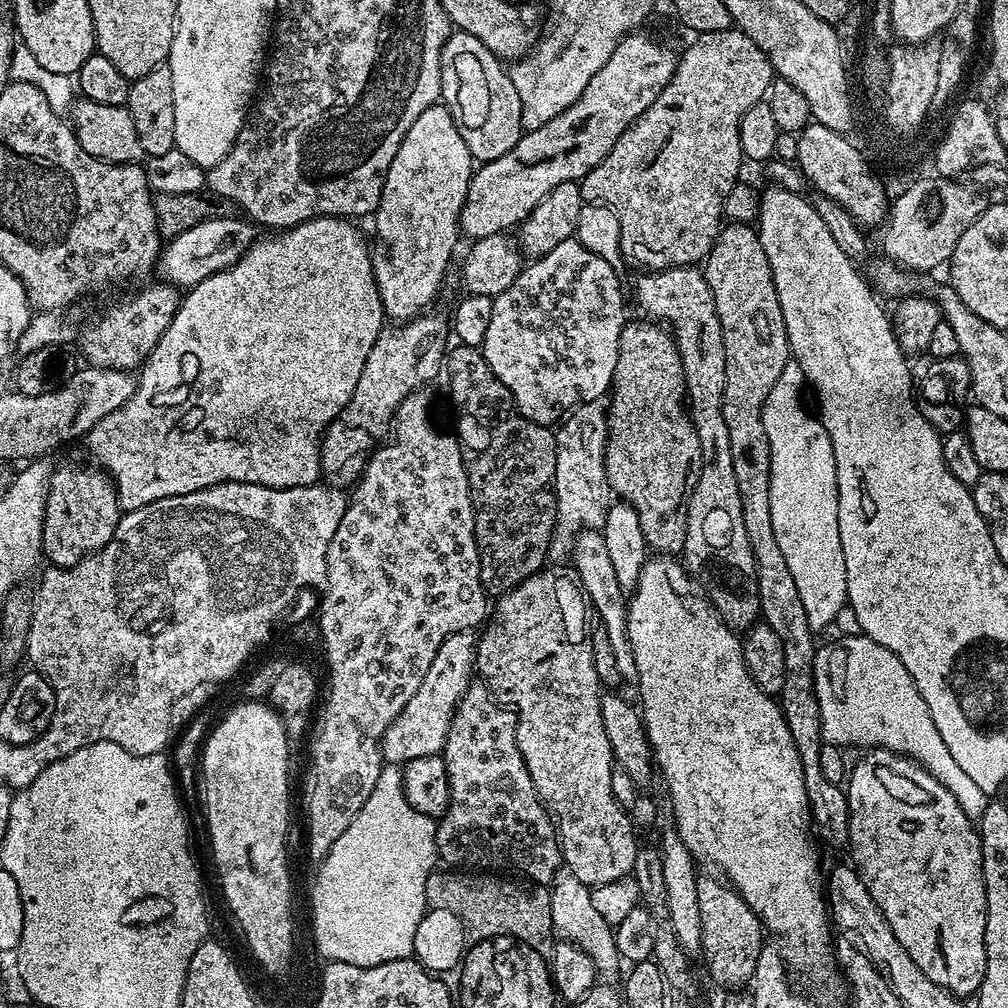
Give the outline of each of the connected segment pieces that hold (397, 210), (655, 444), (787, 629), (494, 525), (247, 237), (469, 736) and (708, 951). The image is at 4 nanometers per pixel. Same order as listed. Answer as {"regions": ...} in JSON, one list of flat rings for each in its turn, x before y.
{"regions":[[[437,102,431,104,426,110,422,110,422,114,418,114,418,118,414,118,414,126,410,126,410,130,406,130,406,134,402,138,402,146,398,146,398,154,394,154,394,162,390,162,390,170,384,179,382,186,382,198,380,204,376,207,374,213,374,221,376,220,376,236,382,243,371,249,372,272,376,275,376,285,380,291,382,298,382,306,384,307,384,315,392,322,405,322,414,319,425,311,424,308,436,295,440,292,440,283,444,280,444,271,448,268,448,263,452,260,452,251,456,248,456,236,461,235,460,231,460,211,466,202,466,194,468,193,468,183,472,180,474,171,474,161,470,150,466,146,466,142,462,142,462,134,458,134,458,126,454,122,454,118,448,113,443,103]],[[640,318,644,320,632,320,629,319,624,325,622,330,622,338,618,342,618,366,614,370,614,378,612,379,612,386,610,389,610,399,607,401,608,404,608,416,606,415,606,423,608,426,608,445,606,446,606,454,604,455,604,461,606,462,606,478,608,479,608,486,612,489,613,493,623,503,634,506,634,510,638,510,638,522,642,522,642,534,646,538,649,549,656,554,680,554,683,553,684,543,686,542,686,530,688,529,688,503,690,498,694,494,694,486,698,482,698,474,700,473,700,463,702,462,702,446,698,446,698,434,694,430,694,422,688,417,688,406,686,403,686,389,684,386,684,371,682,370,682,358,680,357,680,351,676,345,676,338,672,335,671,331,663,323,653,322,648,318]],[[725,223,721,227,720,233,716,236,714,246,708,252,707,260,703,261,702,271,706,282,710,286,710,294,714,294,714,306,718,310,718,322,722,322,722,342,726,346,726,382,724,383,724,393,722,394,722,418,726,418,726,430,730,430,730,455,734,457,734,478,738,481,738,494,742,498,742,516,744,525,746,526,746,536,750,538,752,553,756,558,756,577,758,578,758,594,760,595,760,614,763,623,770,626,770,630,774,630,774,634,778,634,778,638,782,638,782,650,784,651,784,685,778,694,779,703,784,709,784,717,786,718,786,726,790,726,790,734,794,738,794,746,798,746,798,758,802,758,802,766,804,767,804,785,806,786,806,796,808,805,812,809,812,821,815,829,820,832,819,839,829,844,832,848,849,847,848,839,850,838,850,810,848,809,848,794,841,785,830,782,830,778,826,778,826,774,822,774,822,765,820,765,820,755,822,754,822,746,824,739,822,738,822,714,818,706,818,694,814,686,814,678,812,677,812,667,816,661,816,649,818,641,816,641,817,633,810,626,810,621,806,616,806,609,802,606,802,597,798,595,798,586,794,586,794,578,790,574,790,566,786,566,786,558,782,554,782,546,778,546,778,538,774,538,774,522,770,518,770,478,772,477,772,451,770,450,770,442,766,436,766,426,762,422,762,410,766,398,770,394,770,390,774,390,774,382,778,382,778,374,782,374,782,370,790,362,790,349,788,347,788,335,786,334,786,322,782,318,782,306,778,302,778,294,774,286,774,278,770,270,770,262,766,258,766,250,762,250,762,242,760,241,759,231,752,224,734,224]],[[456,346,446,356,448,388,456,407,454,435,460,441,460,453,472,489,472,509,476,515,476,548,480,551,480,581,485,589,503,594,545,567,552,538,558,528,556,518,556,433,551,427,535,424,517,412,510,390,486,362,480,348]],[[217,214,211,220,198,222,198,226,193,226,191,230,171,237,169,244,172,245,169,248,167,245,161,251,158,261,158,272,160,268,161,274,164,275,161,277,169,284,187,290,237,264,258,239,258,233,255,232,257,229,247,219,239,219]],[[483,682,469,684,466,696,469,701,472,699,472,708,466,709,467,707,465,707,462,712,462,718,452,721,452,731,448,733,442,753,446,766,446,774,448,775,448,808,444,811,436,830,436,855,443,863,444,860,448,863,445,865,451,866,456,870,503,870,505,873,515,874,520,878,527,878,532,884,551,885,562,868,560,838,553,817,550,815,548,809,545,808,543,800,540,799,540,796,536,792,534,782,530,778,530,770,526,770,526,762,522,758,522,750,516,741,518,717,515,711,501,706,496,697,489,692,488,685]],[[697,875,698,912,702,914,702,938,700,947,708,972,716,984,728,990,740,990,744,983,755,977,758,954,765,947,765,929,756,911,740,897,740,893,727,879,716,876]]]}

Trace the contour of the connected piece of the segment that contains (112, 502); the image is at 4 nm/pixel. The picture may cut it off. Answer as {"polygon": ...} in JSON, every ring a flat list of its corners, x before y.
{"polygon":[[64,464,61,468,53,467,48,478,48,497,46,498,46,510,44,511,44,547,42,549,43,555,48,556,47,563,57,568,73,568,74,565,84,559,93,550,106,546,111,542,114,530,118,526,122,509,120,507,120,500,116,497,116,485,112,483,111,479,99,467,91,466,92,468,83,468,80,464]]}

